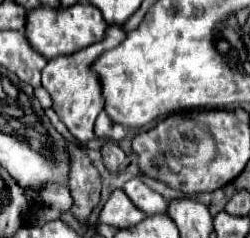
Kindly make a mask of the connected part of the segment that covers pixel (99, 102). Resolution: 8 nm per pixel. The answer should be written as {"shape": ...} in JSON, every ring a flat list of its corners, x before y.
{"shape":[[110,25,106,31,106,39,102,43,96,43,92,47,86,47,84,51,76,51,72,55,56,57,50,59,48,65,42,71,42,87,50,93,52,97,52,109,60,117,60,121,68,127,74,139,78,139,82,145,94,139,94,121,98,113,104,109,104,99,102,99,102,89,96,73,90,71,92,61,96,61,104,51,114,49,120,41,124,41,126,33,118,25]]}

